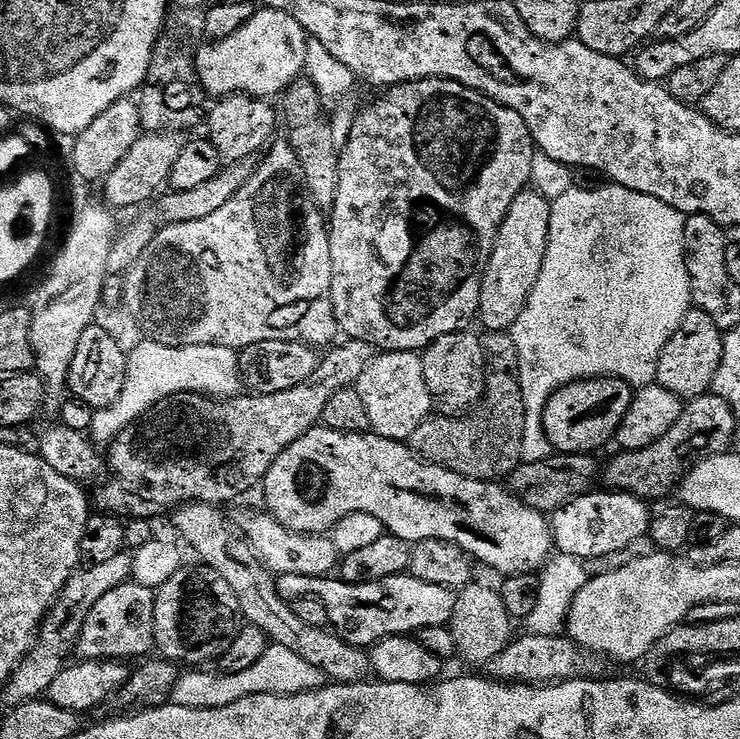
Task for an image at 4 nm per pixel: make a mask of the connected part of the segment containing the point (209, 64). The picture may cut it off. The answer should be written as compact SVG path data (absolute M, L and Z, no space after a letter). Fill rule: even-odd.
M273 8L257 9L247 24L232 34L230 42L224 39L206 44L196 54L200 83L205 93L215 98L239 95L271 99L286 92L303 75L308 41L304 27L290 14Z

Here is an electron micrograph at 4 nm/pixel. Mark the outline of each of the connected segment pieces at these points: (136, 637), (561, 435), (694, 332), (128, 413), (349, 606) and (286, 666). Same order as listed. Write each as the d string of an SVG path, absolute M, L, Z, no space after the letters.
M135 582L115 587L94 606L89 607L87 614L80 642L78 638L76 644L77 651L82 651L83 659L126 662L130 658L143 659L155 651L156 595L153 589Z
M593 378L578 380L575 384L568 384L559 388L548 400L544 407L544 430L553 449L560 454L592 454L595 448L603 446L607 440L611 441L623 422L627 408L633 400L633 389L622 380L611 378Z
M689 310L662 350L660 361L656 364L655 383L679 396L684 402L709 395L712 392L714 374L718 374L718 366L722 362L723 345L724 333L720 327L704 312Z
M151 338L145 340L145 344L140 344L136 349L128 352L126 386L116 399L116 403L93 415L90 436L97 445L111 445L116 436L121 433L120 428L134 425L142 418L140 412L148 408L153 401L160 400L161 396L166 396L170 392L200 388L205 393L221 393L225 397L241 395L242 377L237 349L217 344L171 348L161 344L159 340Z
M411 574L388 577L369 584L347 584L341 578L320 576L282 576L277 579L276 589L289 602L305 598L320 601L326 608L336 635L350 646L365 650L392 636L412 636L427 628L451 625L458 599L453 589L427 584Z
M272 644L269 646L256 665L240 673L229 671L226 676L211 676L210 673L204 671L208 670L190 670L187 671L190 673L186 676L181 675L177 679L176 689L172 691L170 697L171 703L193 708L194 710L202 710L207 714L213 710L231 709L234 704L247 696L266 696L269 694L274 696L302 696L305 692L315 692L326 680L318 669L310 666L310 662L298 658L298 654L294 654L294 650L286 650L286 646L282 646L281 644Z

